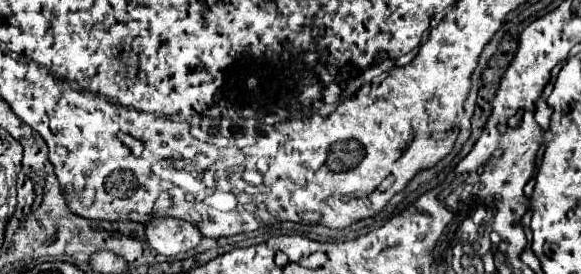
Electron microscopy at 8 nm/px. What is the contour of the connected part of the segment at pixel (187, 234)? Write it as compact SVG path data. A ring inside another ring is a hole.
M151 218L145 224L145 236L151 248L165 256L189 252L197 248L203 238L193 224L177 218Z

